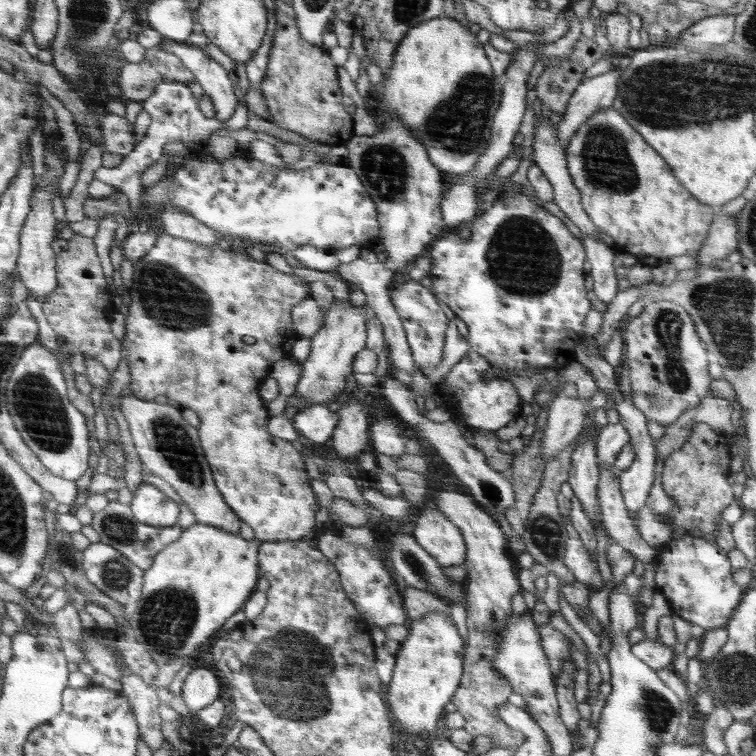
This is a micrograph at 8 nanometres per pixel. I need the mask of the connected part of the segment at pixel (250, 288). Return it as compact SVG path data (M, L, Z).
M164 232L157 236L155 245L133 264L133 268L134 275L132 287L129 290L130 306L128 306L127 316L128 334L122 343L123 355L126 355L128 359L128 370L132 375L125 393L131 393L140 400L150 401L154 400L156 396L167 396L167 398L176 400L181 408L191 408L197 412L201 419L201 424L197 427L199 442L212 471L215 485L226 504L254 530L254 536L258 540L270 542L300 540L301 537L314 530L316 512L320 510L320 506L312 492L310 478L307 476L303 461L304 453L296 451L289 441L284 441L268 433L268 419L271 417L268 416L266 402L259 395L259 382L269 377L274 363L290 357L292 347L300 340L298 332L294 332L294 328L292 328L291 313L294 307L300 305L304 299L308 299L310 286L302 278L298 278L298 275L284 274L277 268L270 266L266 261L252 259L249 253L226 251L219 244L212 246L198 244L196 241L170 236Z

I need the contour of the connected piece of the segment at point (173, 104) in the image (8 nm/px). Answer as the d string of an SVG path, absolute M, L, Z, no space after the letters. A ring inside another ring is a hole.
M166 80L159 84L152 91L152 95L143 102L143 110L151 116L151 124L143 140L134 147L134 150L117 167L100 167L96 173L96 179L112 185L117 191L127 194L130 208L135 213L135 216L132 218L134 220L138 220L141 203L143 203L142 194L144 193L144 187L140 183L140 177L148 166L152 166L160 158L164 144L181 142L188 149L200 148L200 146L207 144L207 140L212 132L219 128L226 130L245 128L246 122L248 122L248 115L252 114L245 103L239 101L238 106L236 106L228 120L208 119L200 112L198 100L194 98L194 94L192 94L190 87L186 83Z

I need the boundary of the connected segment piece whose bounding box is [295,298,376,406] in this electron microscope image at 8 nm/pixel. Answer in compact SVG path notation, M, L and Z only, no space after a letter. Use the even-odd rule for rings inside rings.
M350 298L347 302L334 300L325 312L324 325L310 338L311 352L302 363L302 376L296 385L295 393L311 405L324 405L339 400L346 390L346 376L352 372L356 356L366 346L366 321L376 317L369 305L353 307Z

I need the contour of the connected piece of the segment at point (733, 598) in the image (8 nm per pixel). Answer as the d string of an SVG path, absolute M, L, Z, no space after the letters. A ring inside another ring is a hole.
M690 534L680 539L672 537L661 545L654 561L657 562L654 586L668 599L672 614L706 631L724 626L735 612L734 606L739 606L738 602L743 600L727 550L708 542L708 538L692 538Z

